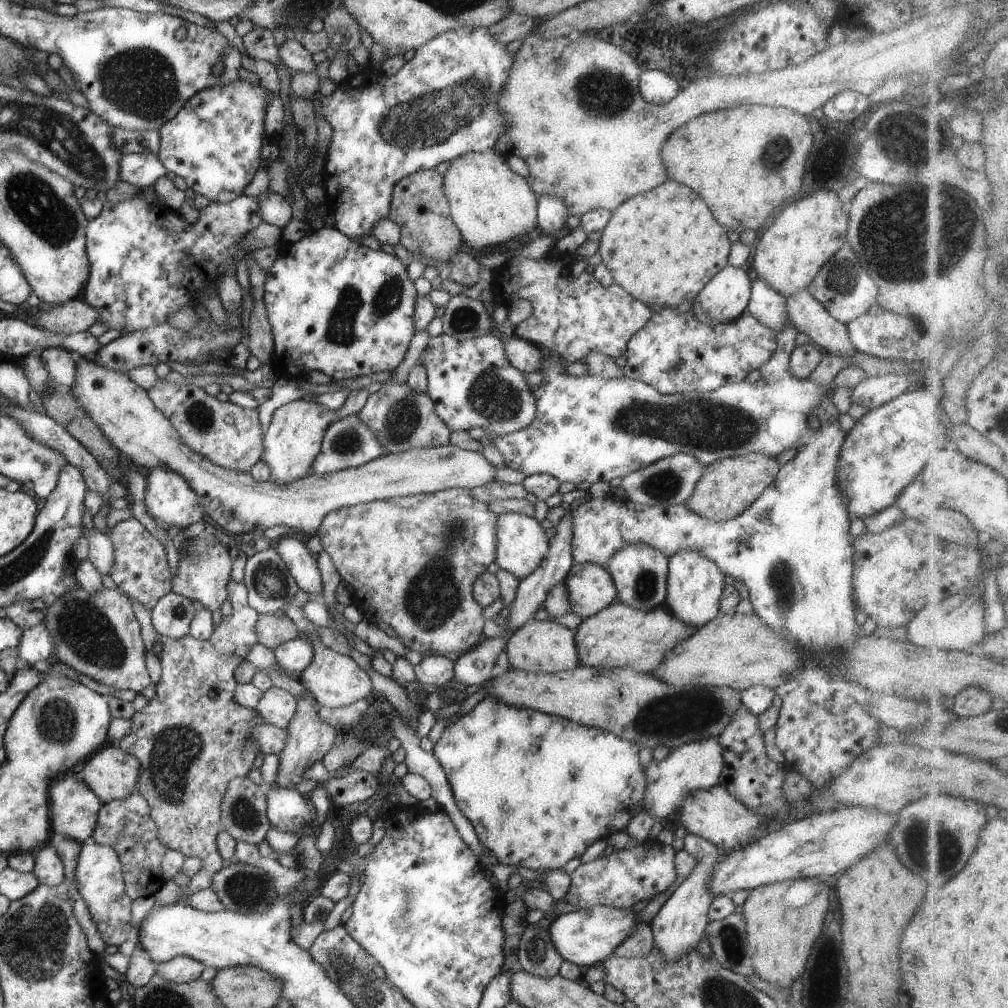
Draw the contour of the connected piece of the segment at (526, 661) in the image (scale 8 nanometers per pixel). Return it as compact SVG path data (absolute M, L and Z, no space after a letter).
M532 619L515 630L507 640L505 651L509 658L510 668L524 670L525 673L548 674L567 671L580 665L574 633L574 629L558 622Z

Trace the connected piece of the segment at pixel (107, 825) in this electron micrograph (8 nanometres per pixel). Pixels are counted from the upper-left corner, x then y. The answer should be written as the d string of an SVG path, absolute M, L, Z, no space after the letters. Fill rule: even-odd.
M132 791L123 799L103 803L99 808L93 842L113 848L123 866L125 893L134 900L140 896L152 896L158 892L167 879L164 878L160 863L167 847L161 843L159 830L151 815L151 808L141 792Z

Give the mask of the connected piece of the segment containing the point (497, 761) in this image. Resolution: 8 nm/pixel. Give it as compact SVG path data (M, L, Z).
M488 694L468 714L456 720L454 724L445 727L440 740L434 745L432 751L439 766L444 769L460 812L471 822L471 826L476 831L476 836L484 848L495 854L500 863L506 863L516 868L523 866L542 872L562 869L572 858L580 858L586 848L596 840L606 839L612 833L620 830L624 831L634 815L642 811L648 812L645 808L647 776L638 757L640 750L641 746L637 742L617 737L611 732L581 725L556 715L505 705Z

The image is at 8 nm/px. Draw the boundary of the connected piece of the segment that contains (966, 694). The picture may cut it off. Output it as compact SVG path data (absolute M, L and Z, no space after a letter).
M982 687L963 690L950 704L953 717L969 719L992 711L993 696Z

